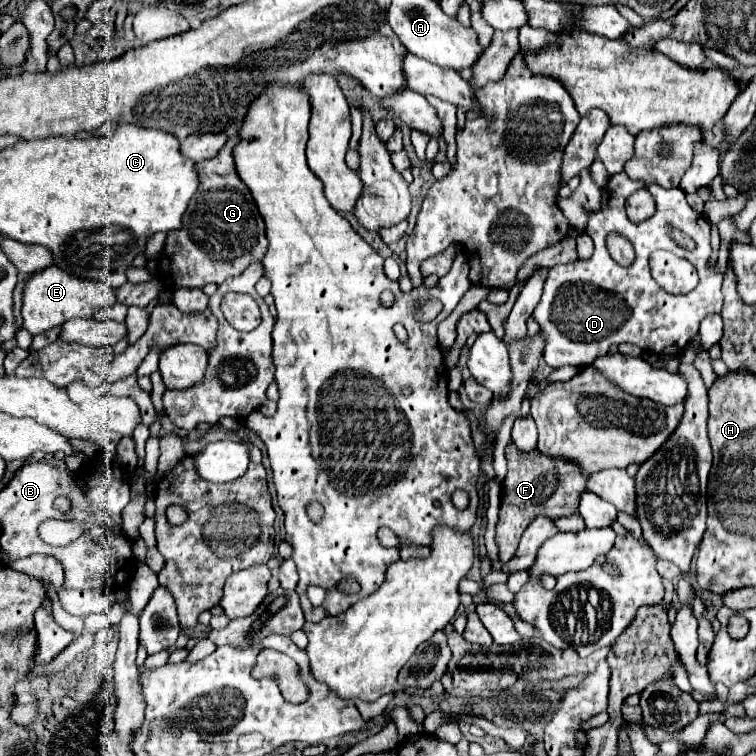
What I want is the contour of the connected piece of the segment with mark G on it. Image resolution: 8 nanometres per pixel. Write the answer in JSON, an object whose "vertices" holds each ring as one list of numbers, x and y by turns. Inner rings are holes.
{"vertices":[[232,136,224,148,210,160,198,162,196,172,200,186,182,218,182,228,168,232,160,280,168,290,204,288,206,284,222,284,230,276,240,276,252,262,260,262,268,248,266,226,234,166,234,148,240,136]]}

